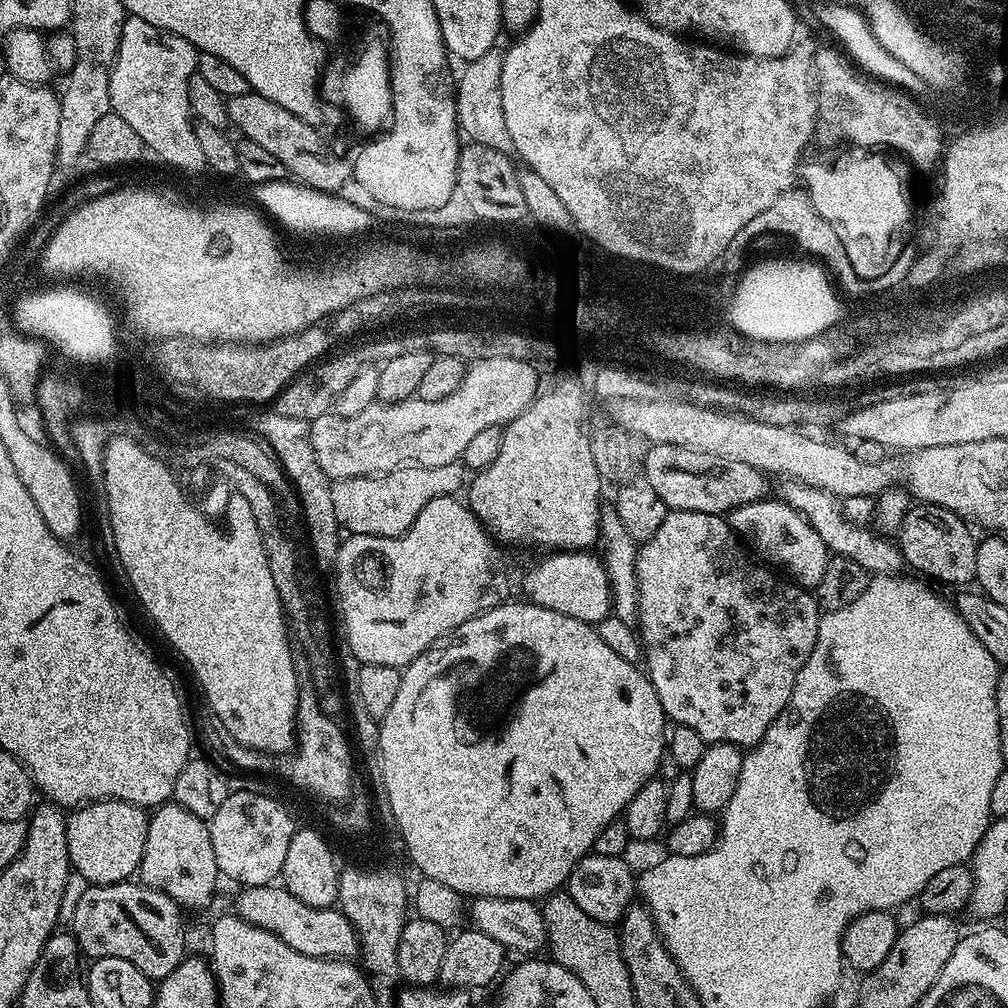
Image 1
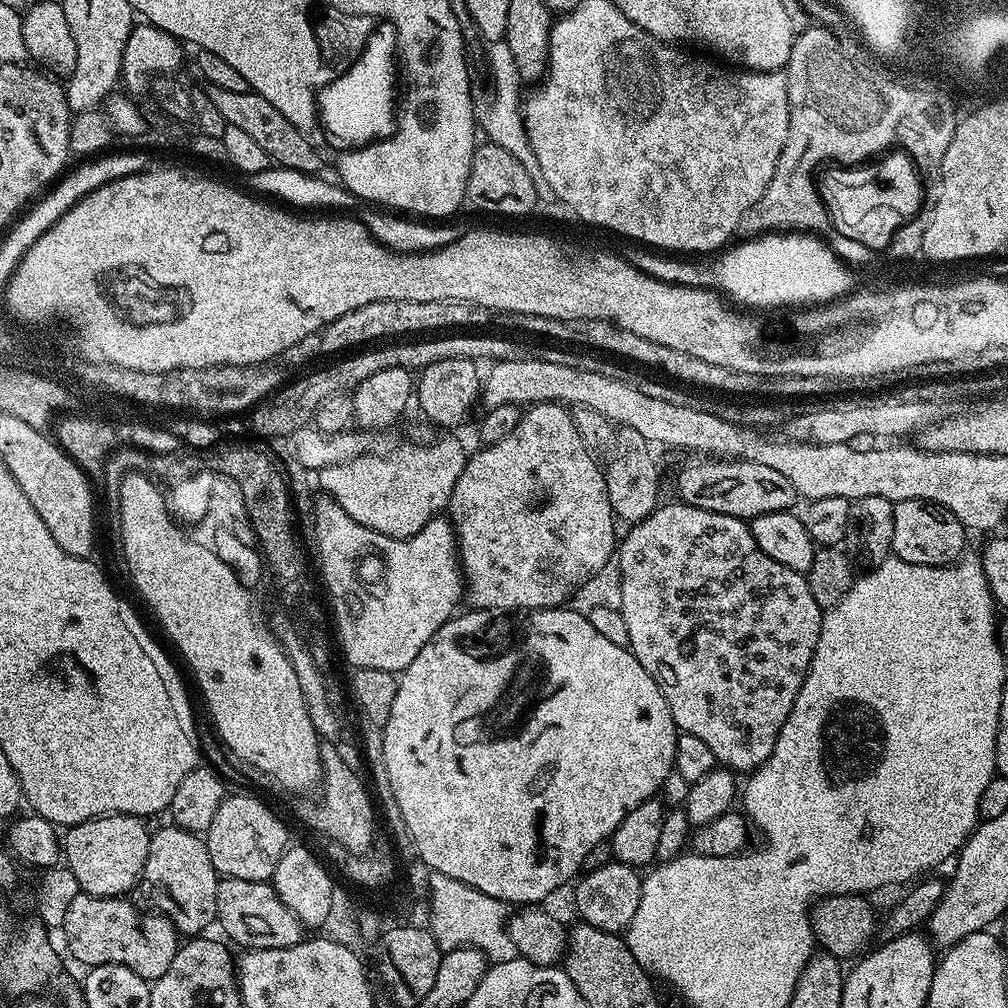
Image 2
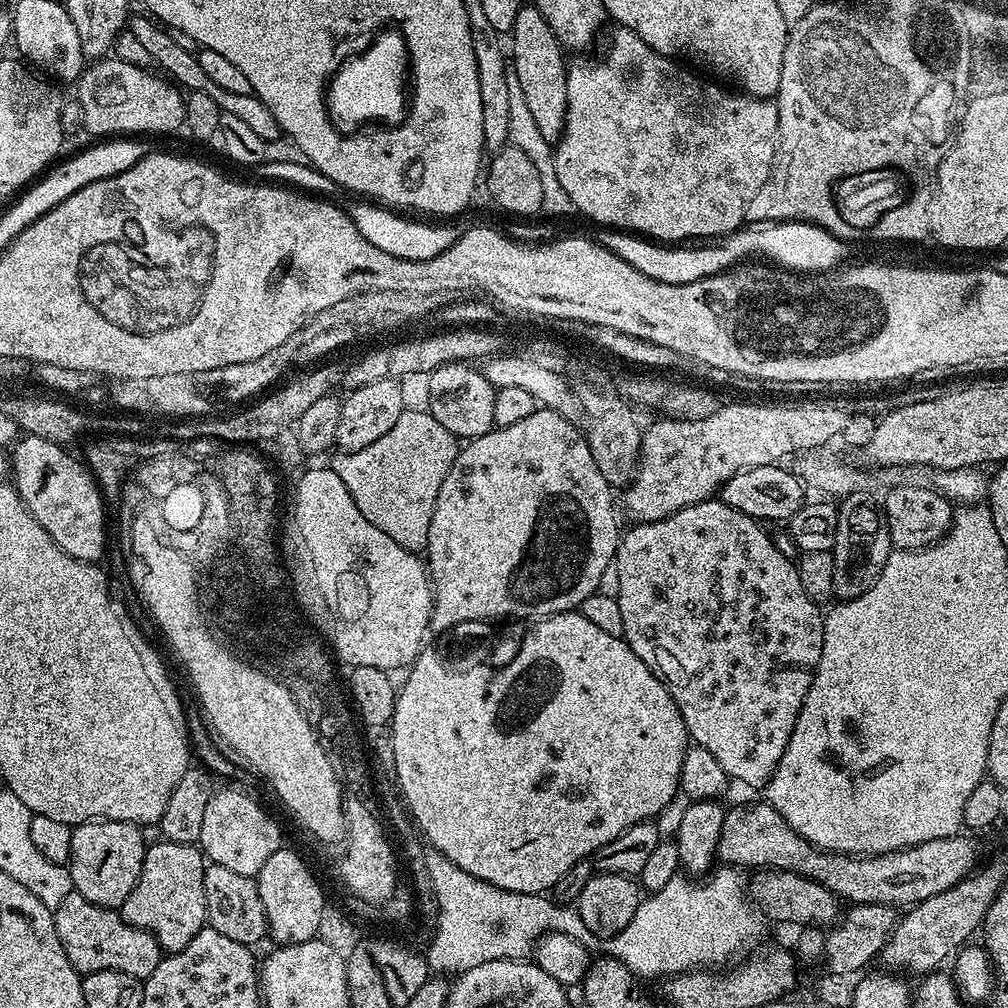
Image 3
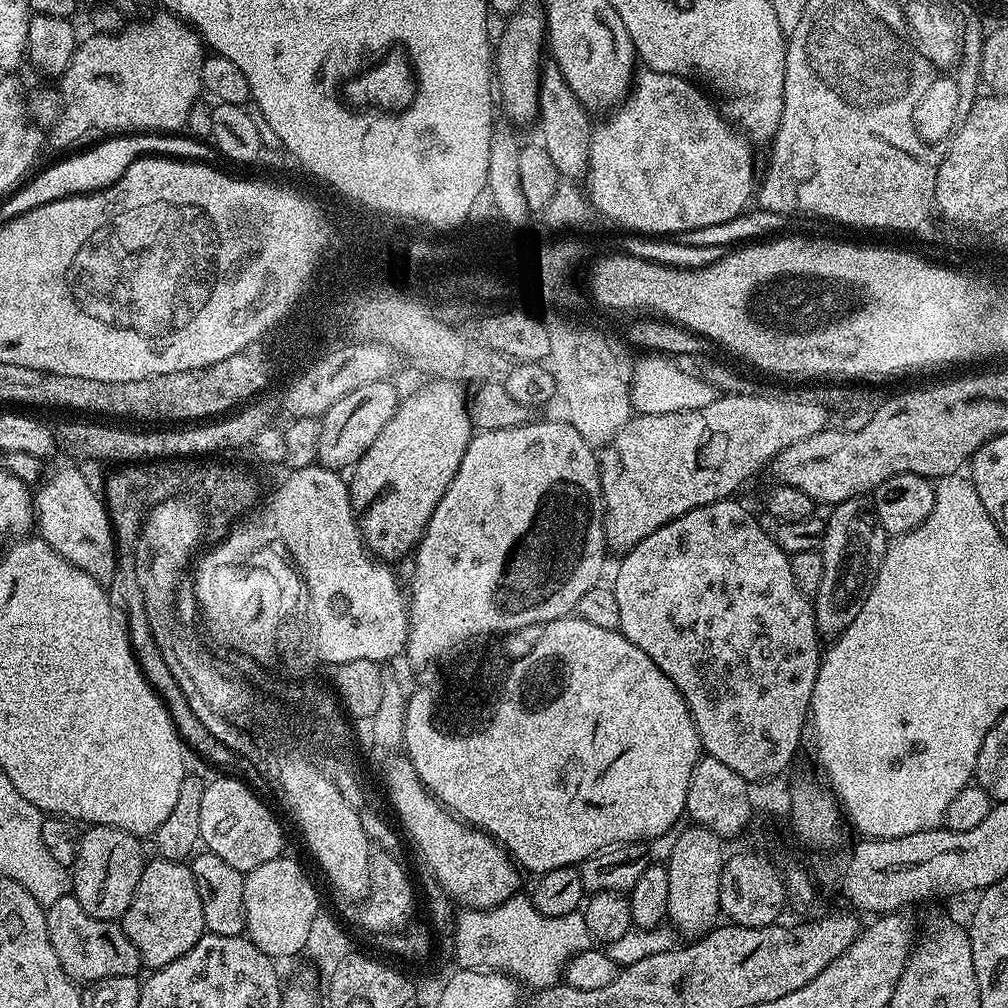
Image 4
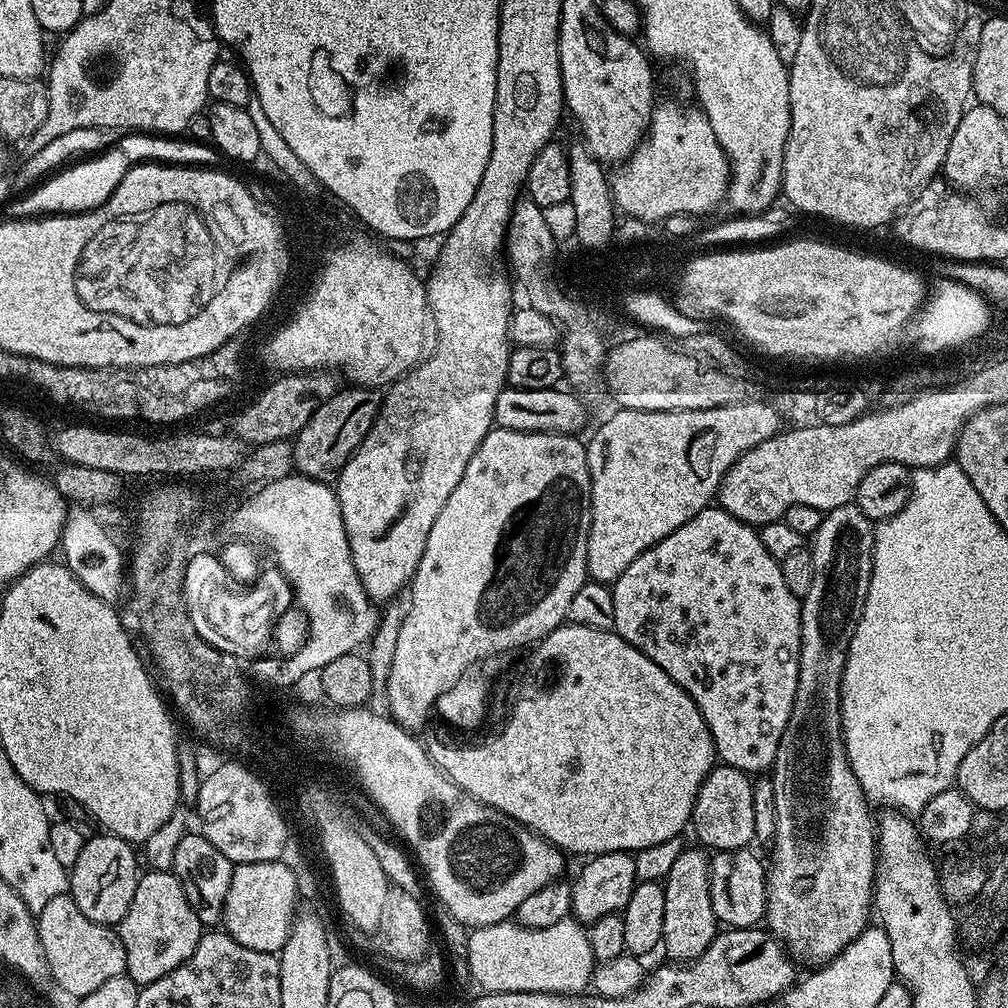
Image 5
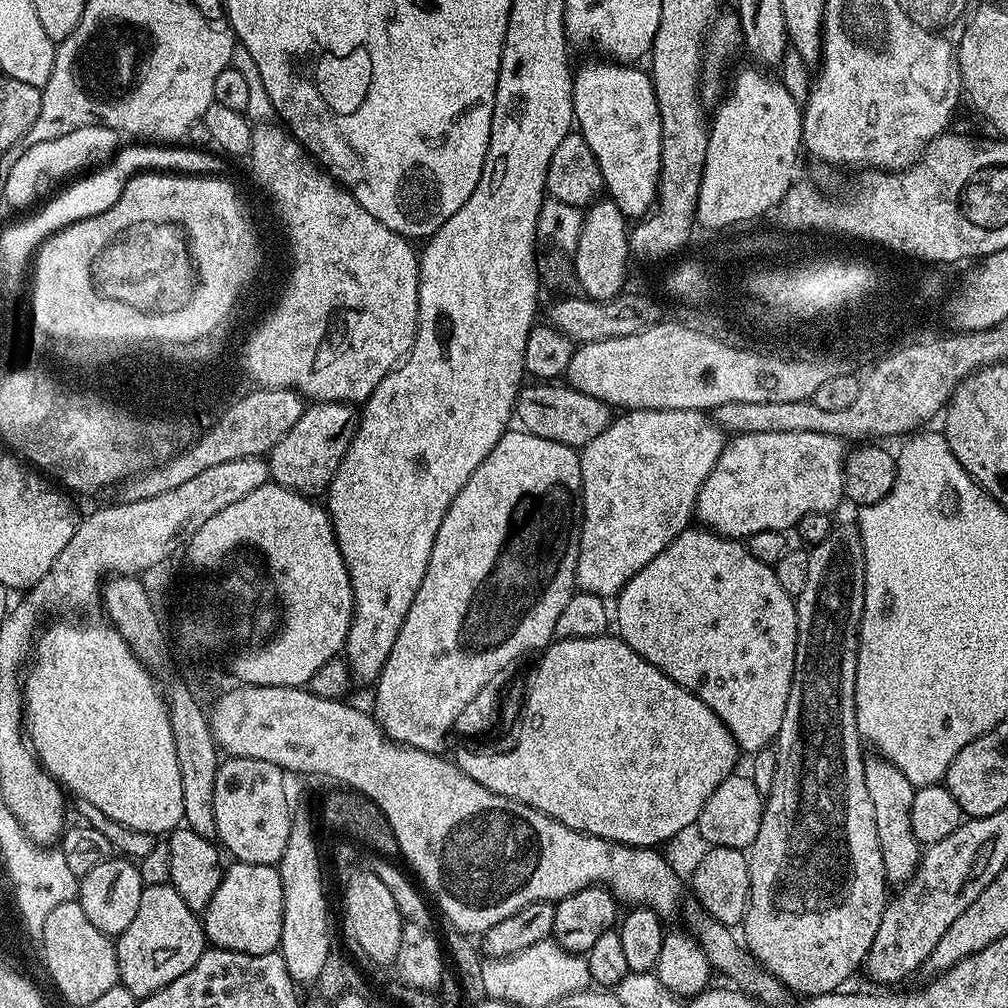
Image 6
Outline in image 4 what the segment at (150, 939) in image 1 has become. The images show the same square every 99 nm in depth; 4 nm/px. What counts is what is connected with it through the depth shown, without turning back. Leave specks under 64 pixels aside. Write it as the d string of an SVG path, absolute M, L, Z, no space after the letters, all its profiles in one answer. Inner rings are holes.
M71 894L47 905L46 930L50 934L50 946L54 946L54 954L58 954L62 970L66 970L68 977L81 985L87 986L102 978L136 976L141 971L138 950L134 950L134 942L126 938L123 927L117 921L86 914L86 910L82 910L76 897Z

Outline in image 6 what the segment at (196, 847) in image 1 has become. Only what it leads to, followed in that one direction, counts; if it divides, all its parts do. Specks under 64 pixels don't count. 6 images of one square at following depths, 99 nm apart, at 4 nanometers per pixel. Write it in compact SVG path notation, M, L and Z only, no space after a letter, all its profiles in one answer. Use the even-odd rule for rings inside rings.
M171 883L145 884L142 890L142 898L138 898L138 911L134 913L134 922L126 926L122 935L115 937L116 953L118 954L118 970L120 971L120 983L130 994L143 998L170 986L176 978L181 978L204 953L206 949L206 937L201 917L182 902L182 894L172 888Z

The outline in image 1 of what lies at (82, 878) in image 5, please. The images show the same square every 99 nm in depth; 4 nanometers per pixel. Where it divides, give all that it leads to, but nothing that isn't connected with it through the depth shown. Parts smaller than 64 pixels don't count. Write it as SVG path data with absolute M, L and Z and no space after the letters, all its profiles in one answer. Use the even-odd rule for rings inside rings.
M94 800L73 811L67 817L68 829L68 862L71 871L77 876L86 878L89 885L123 884L137 875L142 862L142 850L146 850L146 834L148 833L149 813L137 804L121 800Z

